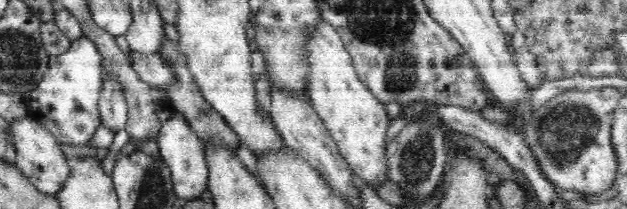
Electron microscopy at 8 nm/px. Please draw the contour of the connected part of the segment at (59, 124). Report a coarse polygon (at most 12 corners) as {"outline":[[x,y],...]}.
{"outline":[[82,34],[22,97],[58,142],[86,146],[104,78]]}

